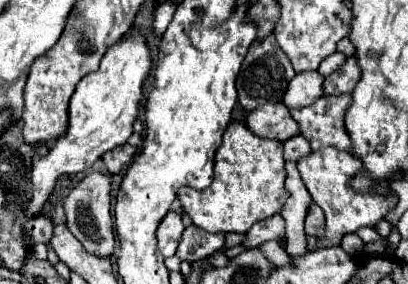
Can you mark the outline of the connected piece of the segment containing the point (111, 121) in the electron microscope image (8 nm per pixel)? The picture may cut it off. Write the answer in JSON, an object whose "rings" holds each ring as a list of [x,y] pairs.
{"rings":[[[135,29],[129,37],[121,39],[101,59],[97,71],[85,75],[69,103],[69,127],[67,133],[57,139],[53,149],[45,157],[33,159],[33,201],[27,205],[27,215],[41,213],[43,203],[49,199],[55,181],[63,173],[79,173],[93,167],[113,147],[125,143],[133,135],[133,123],[139,117],[139,103],[143,99],[143,83],[153,71],[151,49],[143,31]]]}

